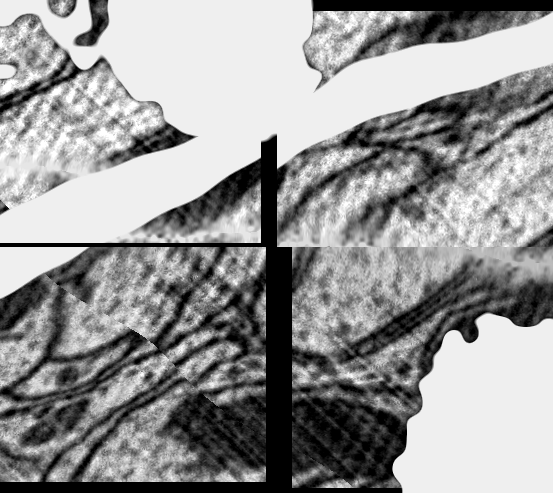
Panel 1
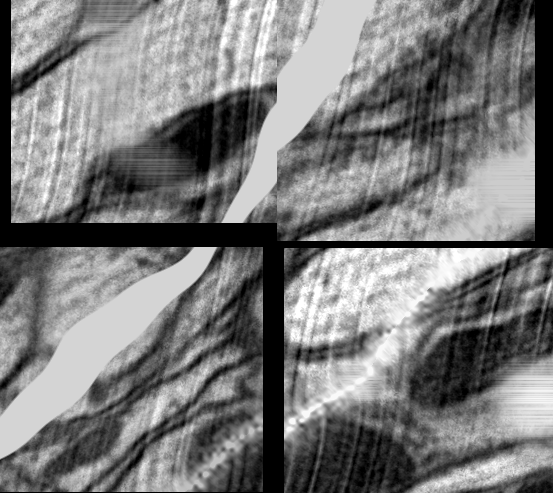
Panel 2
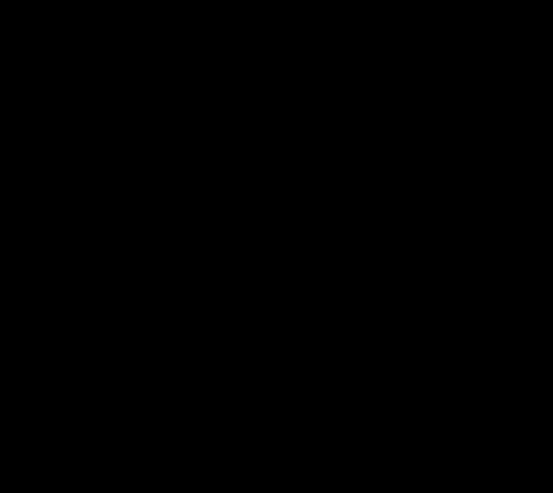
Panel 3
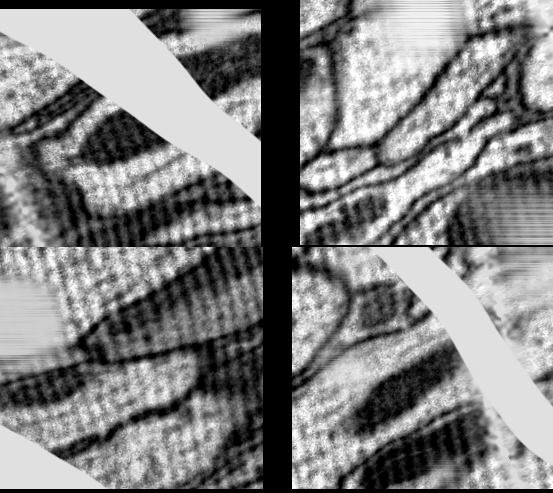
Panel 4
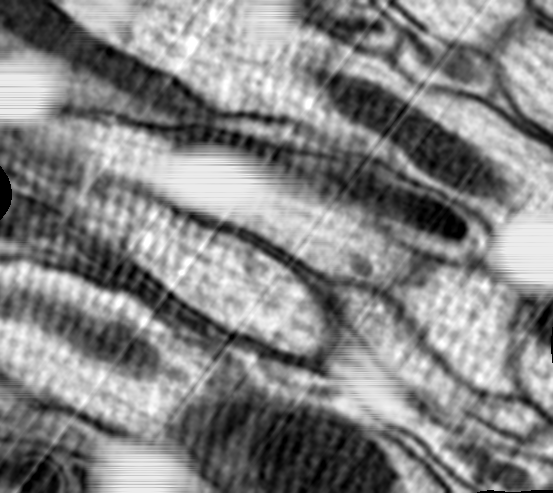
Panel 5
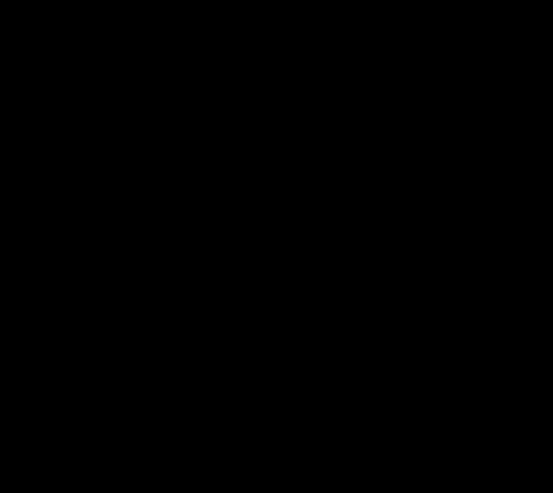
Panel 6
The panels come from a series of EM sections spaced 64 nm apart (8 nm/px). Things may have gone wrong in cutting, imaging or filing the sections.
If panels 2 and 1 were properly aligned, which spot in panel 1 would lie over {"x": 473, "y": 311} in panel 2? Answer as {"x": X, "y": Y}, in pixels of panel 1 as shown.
{"x": 480, "y": 293}

